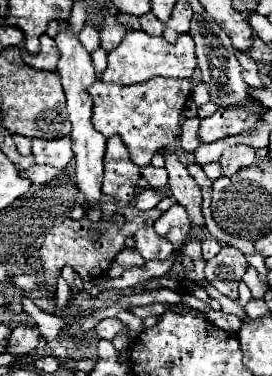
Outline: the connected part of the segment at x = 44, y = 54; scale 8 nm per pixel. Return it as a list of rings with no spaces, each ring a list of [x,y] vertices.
[[[43,34],[39,40],[41,40],[41,50],[39,50],[39,54],[35,54],[35,56],[29,56],[25,50],[21,50],[21,52],[23,52],[21,56],[23,56],[25,64],[29,64],[31,68],[55,72],[55,70],[57,70],[57,60],[59,60],[59,56],[57,56],[57,46],[55,46],[55,40],[53,40],[53,38],[49,38],[47,34]]]

